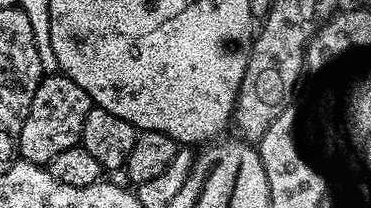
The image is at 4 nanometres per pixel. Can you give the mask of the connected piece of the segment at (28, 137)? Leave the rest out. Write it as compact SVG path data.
M54 72L43 77L32 96L30 111L26 113L26 119L20 128L17 153L21 161L46 166L52 160L52 156L64 152L64 148L79 145L84 128L84 116L91 108L88 92L84 92L80 84L76 84L65 74Z

